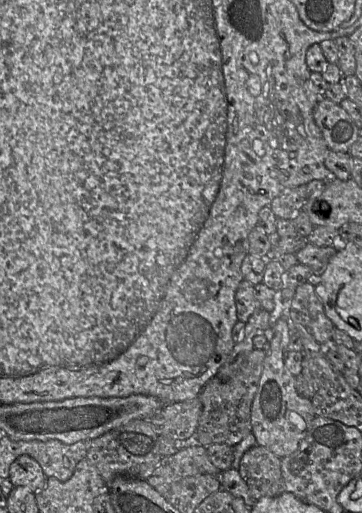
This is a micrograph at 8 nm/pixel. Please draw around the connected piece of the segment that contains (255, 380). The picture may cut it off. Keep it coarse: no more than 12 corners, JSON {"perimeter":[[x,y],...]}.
{"perimeter":[[254,348],[228,380],[198,395],[194,442],[236,446],[251,407],[266,350]]}

